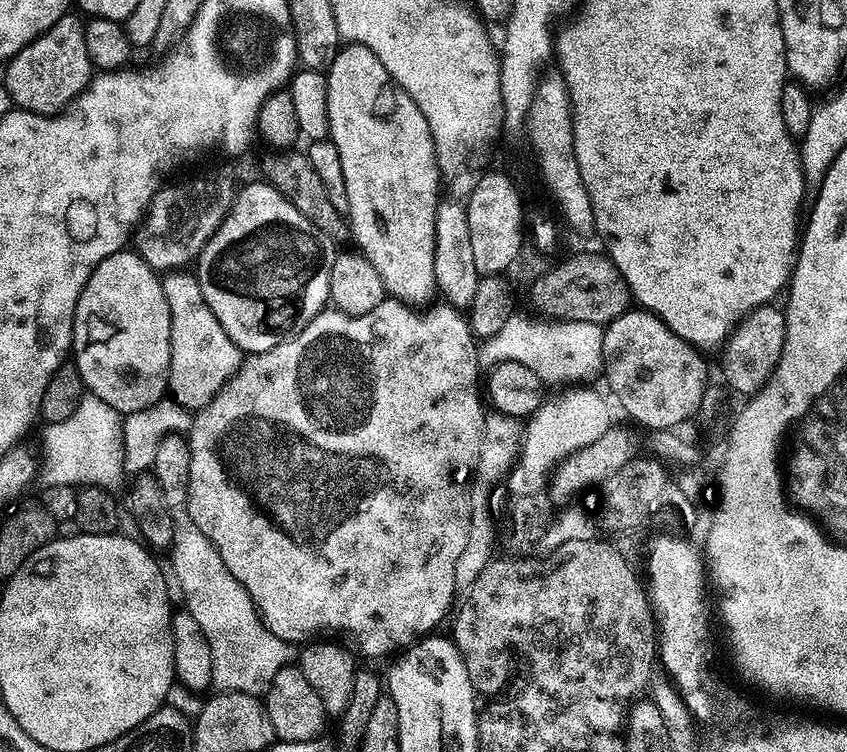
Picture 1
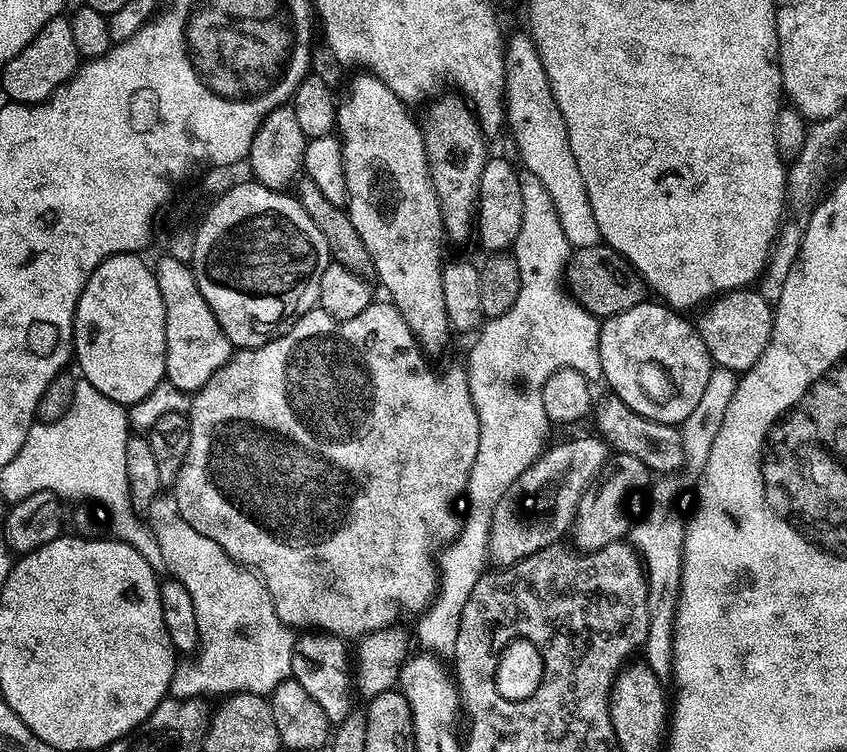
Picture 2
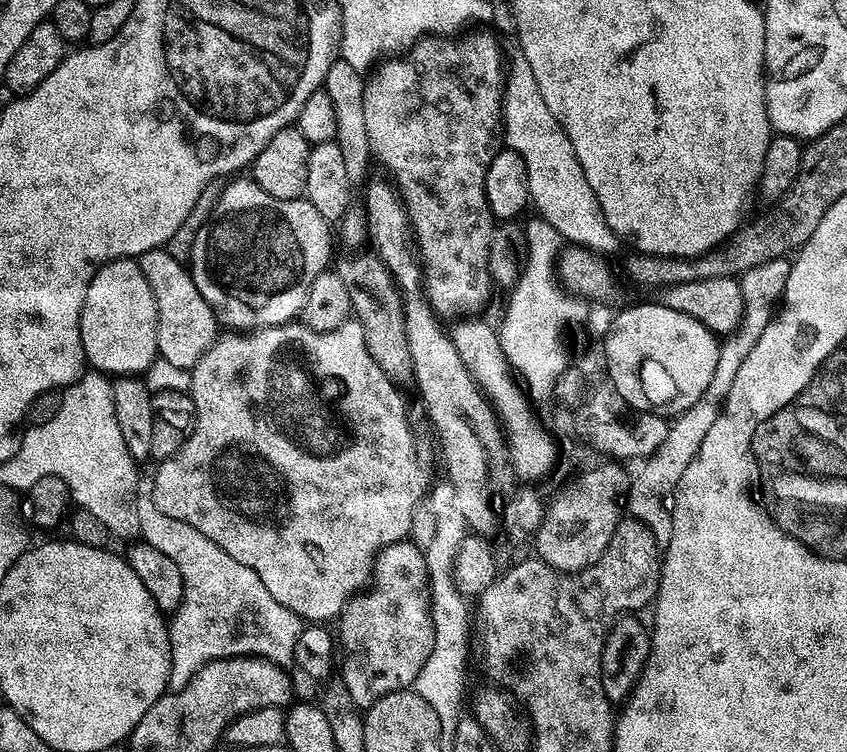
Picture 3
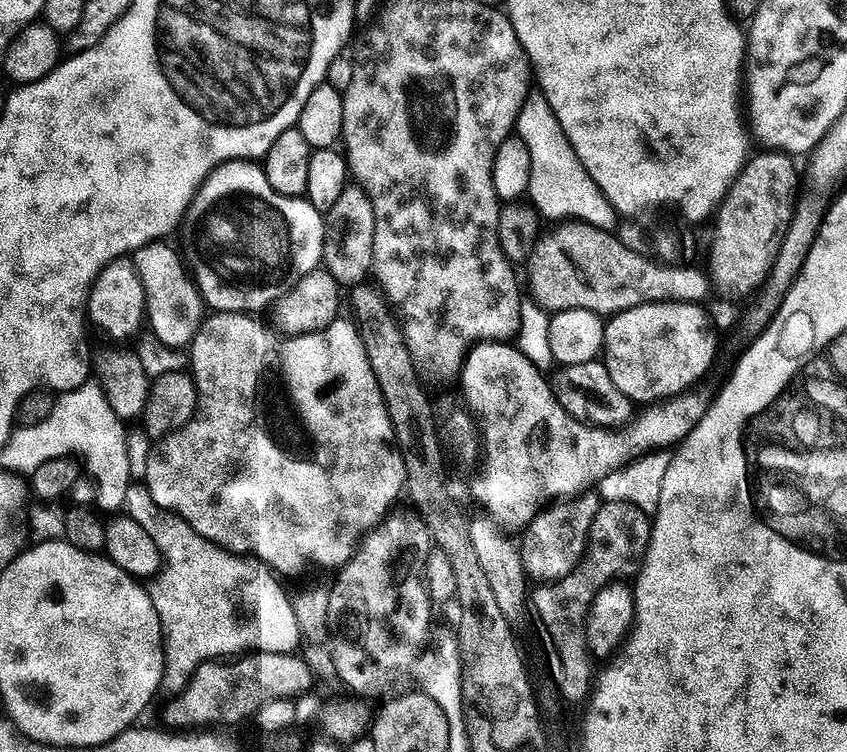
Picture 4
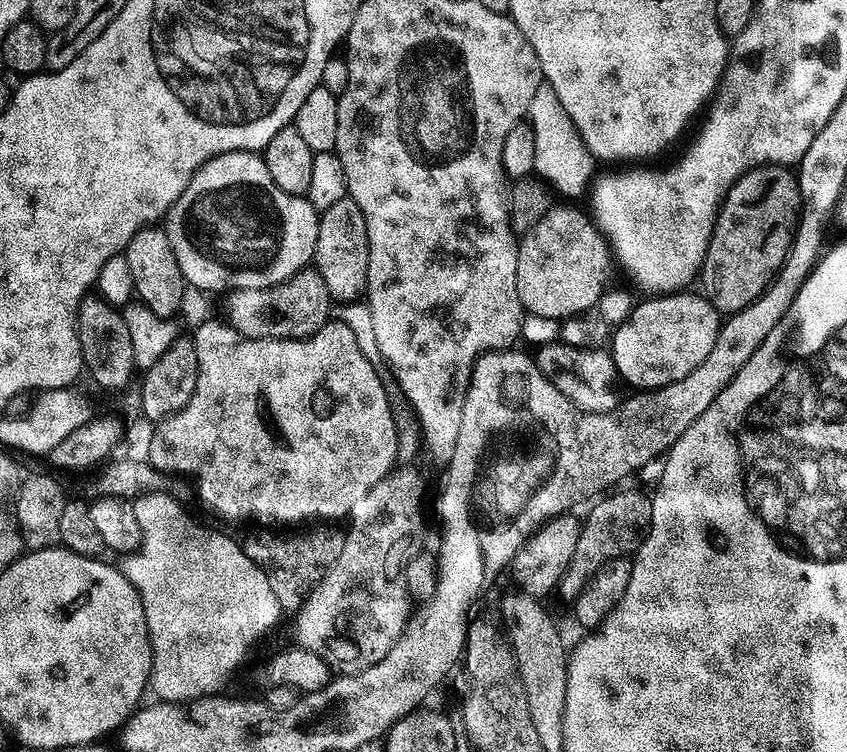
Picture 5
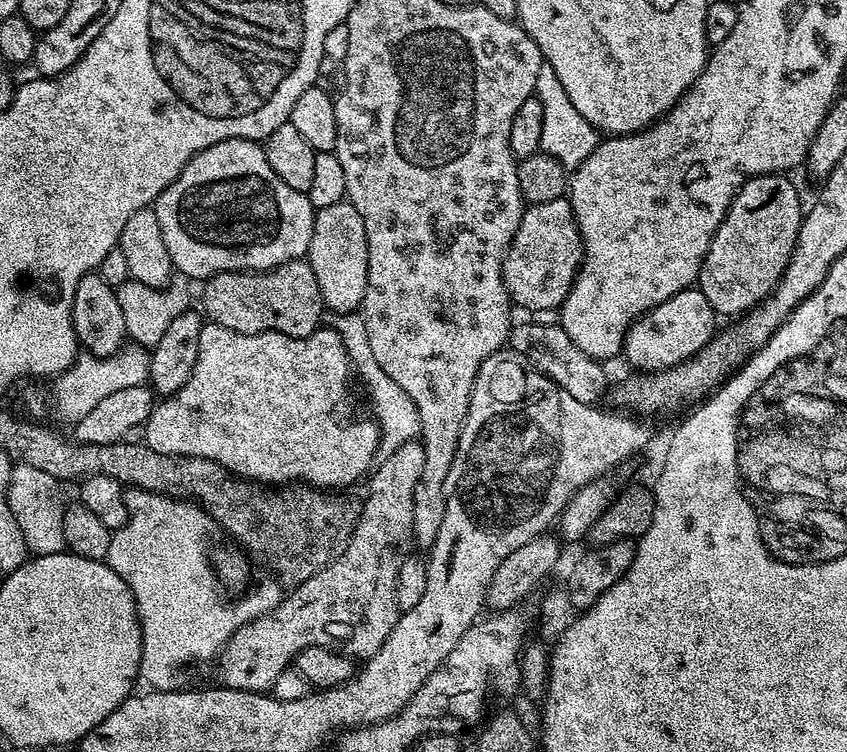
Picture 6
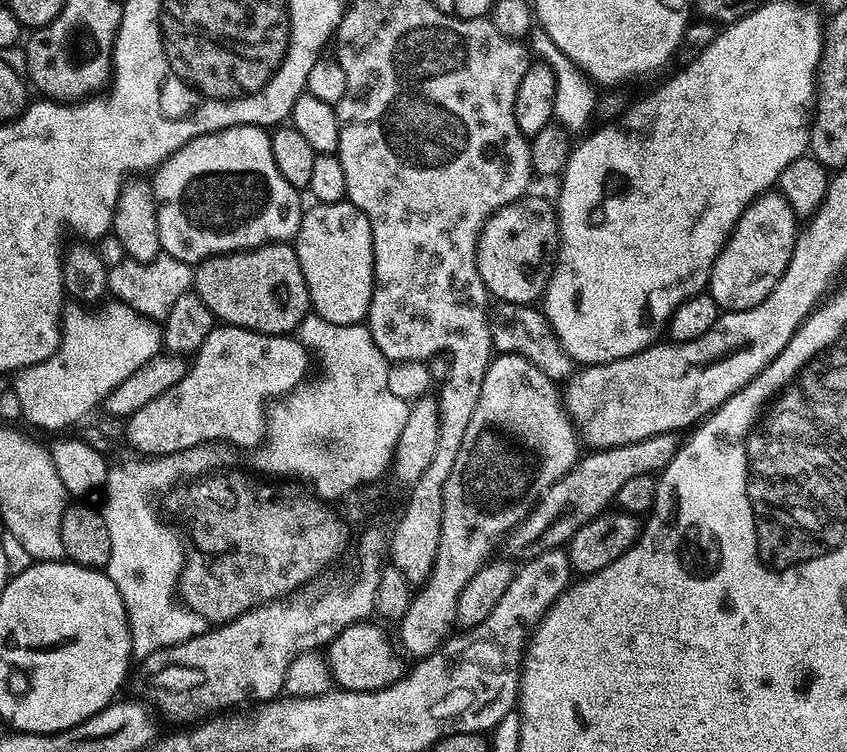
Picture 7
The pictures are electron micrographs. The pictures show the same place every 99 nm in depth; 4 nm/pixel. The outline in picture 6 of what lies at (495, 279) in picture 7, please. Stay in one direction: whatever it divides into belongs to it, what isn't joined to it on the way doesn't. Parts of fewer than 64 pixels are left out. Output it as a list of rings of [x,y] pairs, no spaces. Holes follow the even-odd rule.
[[[571,199],[528,204],[504,256],[504,284],[513,305],[520,307],[521,304],[532,312],[559,309],[576,281],[583,258],[584,239],[576,225]]]

